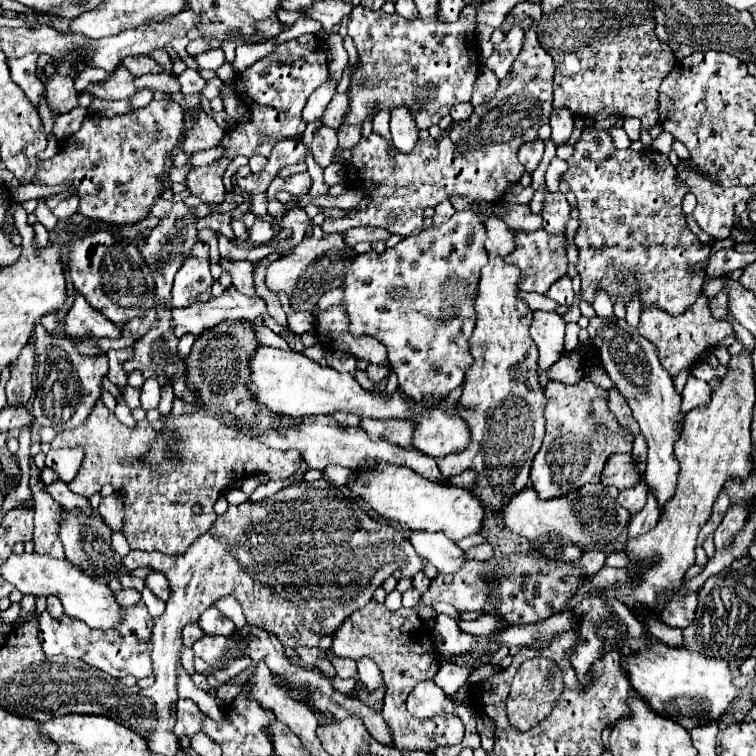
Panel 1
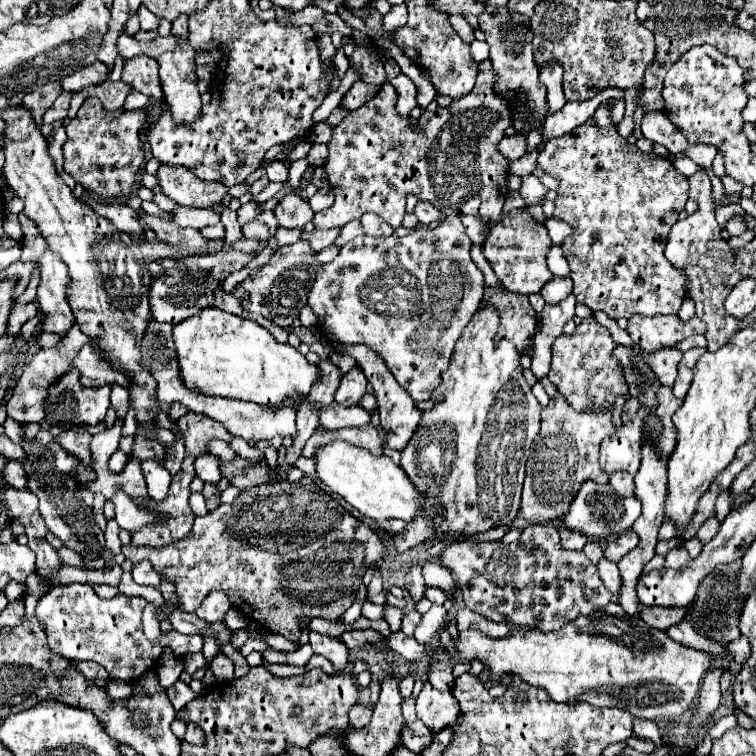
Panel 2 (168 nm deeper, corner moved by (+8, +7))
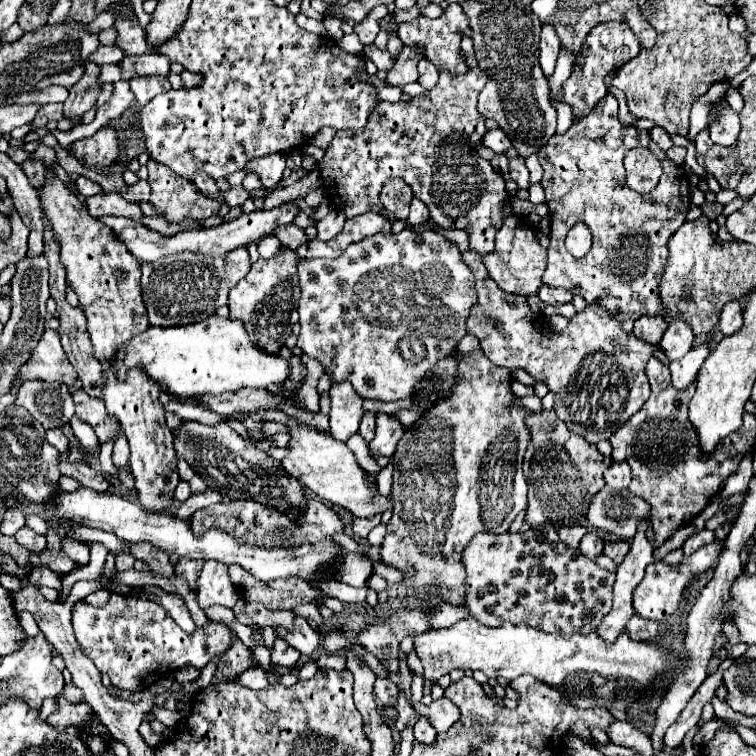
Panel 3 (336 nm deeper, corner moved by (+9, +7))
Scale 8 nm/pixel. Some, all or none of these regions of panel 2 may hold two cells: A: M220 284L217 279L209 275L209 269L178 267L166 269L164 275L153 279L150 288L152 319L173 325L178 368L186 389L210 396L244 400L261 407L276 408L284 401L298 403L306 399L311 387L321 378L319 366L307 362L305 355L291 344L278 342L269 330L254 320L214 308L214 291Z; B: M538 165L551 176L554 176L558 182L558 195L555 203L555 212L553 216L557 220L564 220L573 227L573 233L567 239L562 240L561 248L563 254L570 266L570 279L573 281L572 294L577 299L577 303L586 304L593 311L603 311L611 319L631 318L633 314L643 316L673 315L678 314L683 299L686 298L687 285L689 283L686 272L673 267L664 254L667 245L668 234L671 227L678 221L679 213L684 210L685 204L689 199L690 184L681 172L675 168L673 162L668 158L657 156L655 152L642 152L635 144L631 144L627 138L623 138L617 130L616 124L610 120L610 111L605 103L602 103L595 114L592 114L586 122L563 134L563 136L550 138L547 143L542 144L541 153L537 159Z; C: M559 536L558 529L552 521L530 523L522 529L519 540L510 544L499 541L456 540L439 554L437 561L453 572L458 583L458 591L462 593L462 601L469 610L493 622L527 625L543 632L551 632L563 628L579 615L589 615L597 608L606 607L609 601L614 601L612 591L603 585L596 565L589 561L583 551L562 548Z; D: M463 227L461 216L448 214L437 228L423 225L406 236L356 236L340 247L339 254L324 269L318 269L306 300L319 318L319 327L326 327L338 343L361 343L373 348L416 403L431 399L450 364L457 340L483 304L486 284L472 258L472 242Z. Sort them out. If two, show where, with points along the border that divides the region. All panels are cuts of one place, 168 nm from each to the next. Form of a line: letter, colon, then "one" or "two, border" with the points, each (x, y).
A: two, border (212, 307), (205, 306), (195, 314), (173, 325)
B: one
C: one
D: one

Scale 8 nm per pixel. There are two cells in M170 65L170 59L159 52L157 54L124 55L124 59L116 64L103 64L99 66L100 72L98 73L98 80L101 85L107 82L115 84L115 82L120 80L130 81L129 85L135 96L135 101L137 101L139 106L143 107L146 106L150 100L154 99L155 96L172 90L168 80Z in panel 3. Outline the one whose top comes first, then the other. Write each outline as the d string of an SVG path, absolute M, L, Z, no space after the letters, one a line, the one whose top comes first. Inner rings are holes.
M162 53L157 54L141 54L127 56L124 55L124 59L120 60L116 64L103 64L99 66L100 72L98 73L98 80L101 85L105 83L115 84L120 80L132 81L137 77L143 76L167 76L170 74L170 59Z
M143 76L129 82L135 101L143 107L159 94L172 90L167 76Z

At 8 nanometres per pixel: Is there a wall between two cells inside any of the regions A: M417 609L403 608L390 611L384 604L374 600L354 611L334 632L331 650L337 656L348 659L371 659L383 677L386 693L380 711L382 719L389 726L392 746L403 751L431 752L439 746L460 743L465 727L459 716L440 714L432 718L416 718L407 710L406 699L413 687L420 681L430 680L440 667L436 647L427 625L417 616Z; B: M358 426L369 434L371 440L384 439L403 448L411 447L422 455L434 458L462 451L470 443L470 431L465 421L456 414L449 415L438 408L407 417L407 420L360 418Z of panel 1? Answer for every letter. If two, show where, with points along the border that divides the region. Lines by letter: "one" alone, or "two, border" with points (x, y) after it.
A: one
B: two, border (407, 420), (413, 427), (411, 446)

